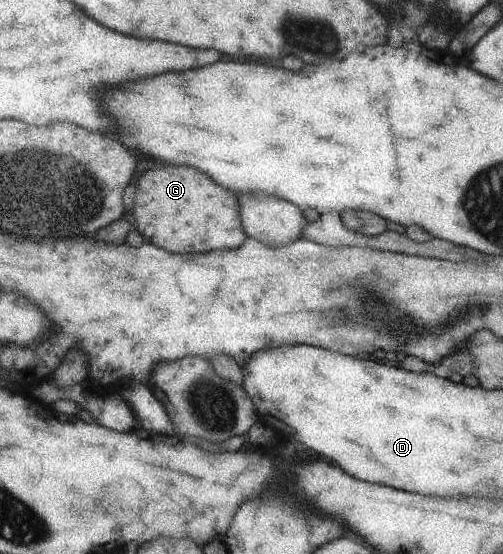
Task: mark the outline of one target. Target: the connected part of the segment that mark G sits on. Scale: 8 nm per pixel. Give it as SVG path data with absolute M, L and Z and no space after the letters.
M164 165L140 175L129 219L144 239L170 253L232 249L244 241L240 208L234 193L222 189L206 173L192 167Z

